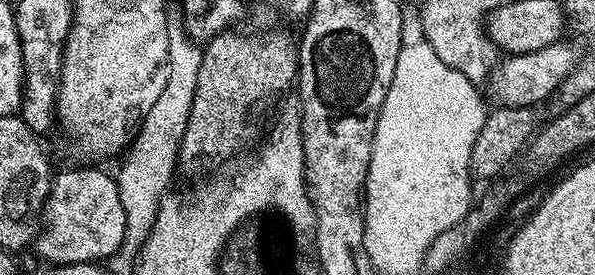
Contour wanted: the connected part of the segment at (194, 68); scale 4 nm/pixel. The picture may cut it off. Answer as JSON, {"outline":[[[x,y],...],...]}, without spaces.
{"outline":[[[178,20],[169,22],[168,31],[168,84],[160,93],[159,100],[149,109],[140,122],[127,151],[120,171],[115,174],[121,203],[130,203],[130,211],[125,213],[125,239],[130,242],[130,251],[137,254],[142,241],[147,239],[155,223],[159,205],[169,187],[175,169],[178,169],[179,149],[182,147],[184,129],[191,116],[192,99],[195,97],[196,83],[199,80],[201,48],[187,49],[192,41],[185,31],[185,26]]]}

